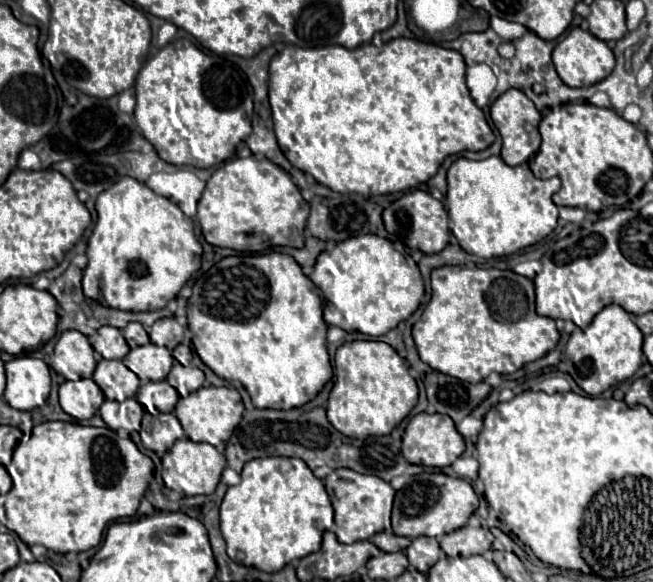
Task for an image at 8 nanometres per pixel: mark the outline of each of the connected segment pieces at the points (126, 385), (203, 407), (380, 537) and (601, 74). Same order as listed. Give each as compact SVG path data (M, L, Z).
M101 359L93 373L93 381L111 401L125 401L129 397L135 397L139 387L137 377L133 377L133 373L129 373L129 369L125 369L125 363L119 359L117 361Z
M213 385L201 387L201 389L197 389L197 393L191 393L189 397L177 401L175 415L181 421L181 427L185 429L185 435L191 441L197 441L197 443L203 441L203 443L209 443L221 449L229 441L233 429L241 421L243 401L241 401L241 395L235 389L213 387Z
M393 528L389 531L381 531L373 537L373 543L381 549L381 551L405 551L412 543L412 539L407 537L399 537L399 535L393 535Z
M579 27L571 29L569 35L559 41L553 49L553 65L561 77L561 81L569 87L589 87L601 79L605 79L615 65L613 51L607 47L605 41L593 37L589 31L583 31Z

